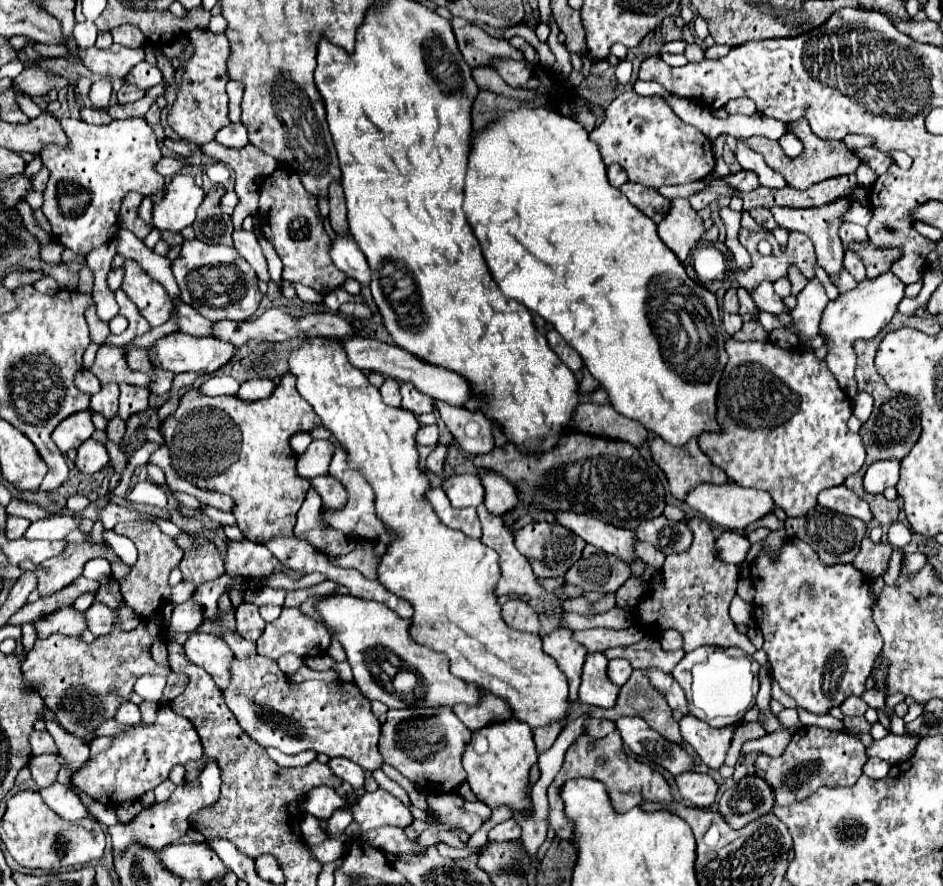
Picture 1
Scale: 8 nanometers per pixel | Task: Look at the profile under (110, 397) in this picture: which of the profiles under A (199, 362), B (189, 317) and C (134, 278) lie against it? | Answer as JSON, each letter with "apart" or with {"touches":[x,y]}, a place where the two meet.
{"A":"apart","B":"apart","C":"apart"}

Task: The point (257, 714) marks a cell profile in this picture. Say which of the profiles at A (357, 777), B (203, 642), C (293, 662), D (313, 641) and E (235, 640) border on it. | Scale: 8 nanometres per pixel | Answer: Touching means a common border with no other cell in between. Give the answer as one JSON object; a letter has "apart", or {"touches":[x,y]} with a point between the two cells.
{"A":{"touches":[350,760]},"B":{"touches":[229,673]},"C":{"touches":[279,666]},"D":{"touches":[266,656]},"E":{"touches":[243,656]}}

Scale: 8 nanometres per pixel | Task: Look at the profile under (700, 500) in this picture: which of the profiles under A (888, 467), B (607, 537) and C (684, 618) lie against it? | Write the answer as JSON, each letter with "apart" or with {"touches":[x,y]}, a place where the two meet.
{"A":"apart","B":"apart","C":{"touches":[706,520]}}

